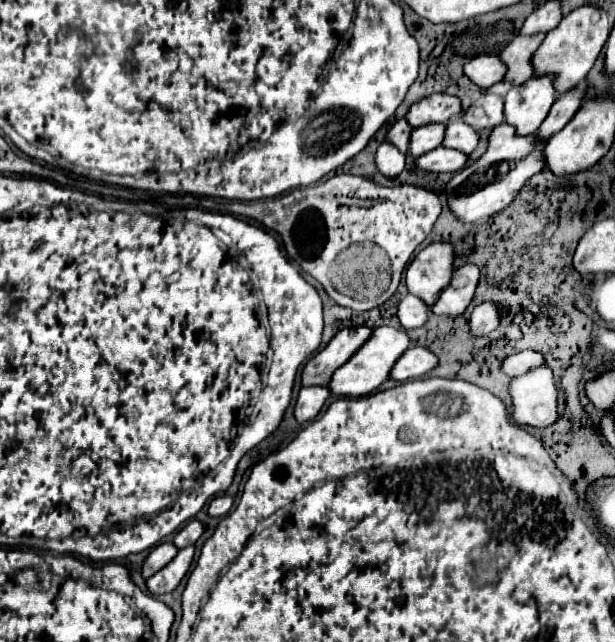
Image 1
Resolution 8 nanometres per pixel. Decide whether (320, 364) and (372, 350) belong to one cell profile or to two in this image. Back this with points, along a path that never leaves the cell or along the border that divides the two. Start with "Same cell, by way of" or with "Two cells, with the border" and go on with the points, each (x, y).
Two cells, with the border (326, 386), (326, 384), (329, 384), (333, 373), (341, 365), (346, 364), (359, 350), (359, 347), (362, 347), (363, 343), (371, 336), (372, 328)

